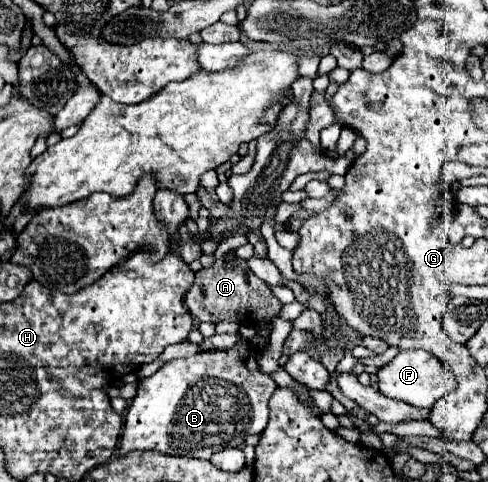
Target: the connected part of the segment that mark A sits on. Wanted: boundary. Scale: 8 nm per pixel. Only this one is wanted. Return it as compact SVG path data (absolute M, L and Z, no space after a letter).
M218 259L214 263L214 269L202 269L196 273L196 281L186 293L184 299L188 311L196 315L200 321L218 323L218 321L238 321L242 325L256 325L260 319L274 319L278 317L278 311L282 309L282 303L276 301L270 287L258 279L248 263L244 259L234 261L232 265L226 265L224 259Z

